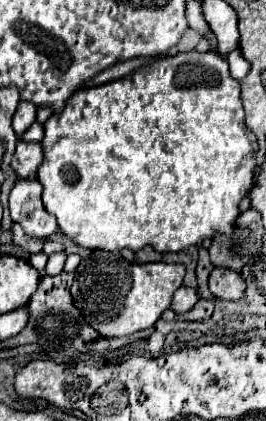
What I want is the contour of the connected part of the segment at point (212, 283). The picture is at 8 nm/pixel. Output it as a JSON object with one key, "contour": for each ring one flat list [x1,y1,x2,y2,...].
{"contour":[[214,268,208,286,216,298,224,298,224,300,238,300,246,288,240,272,228,268]]}

